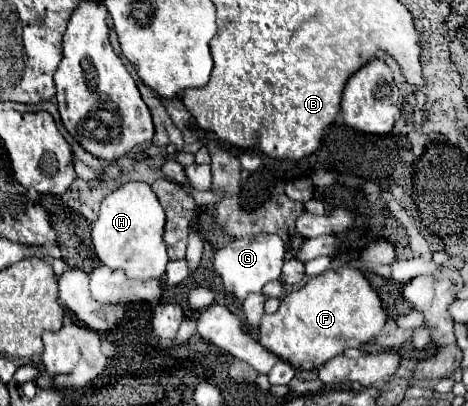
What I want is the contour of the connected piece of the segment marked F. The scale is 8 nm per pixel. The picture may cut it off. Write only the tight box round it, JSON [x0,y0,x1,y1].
[258,266,415,370]

